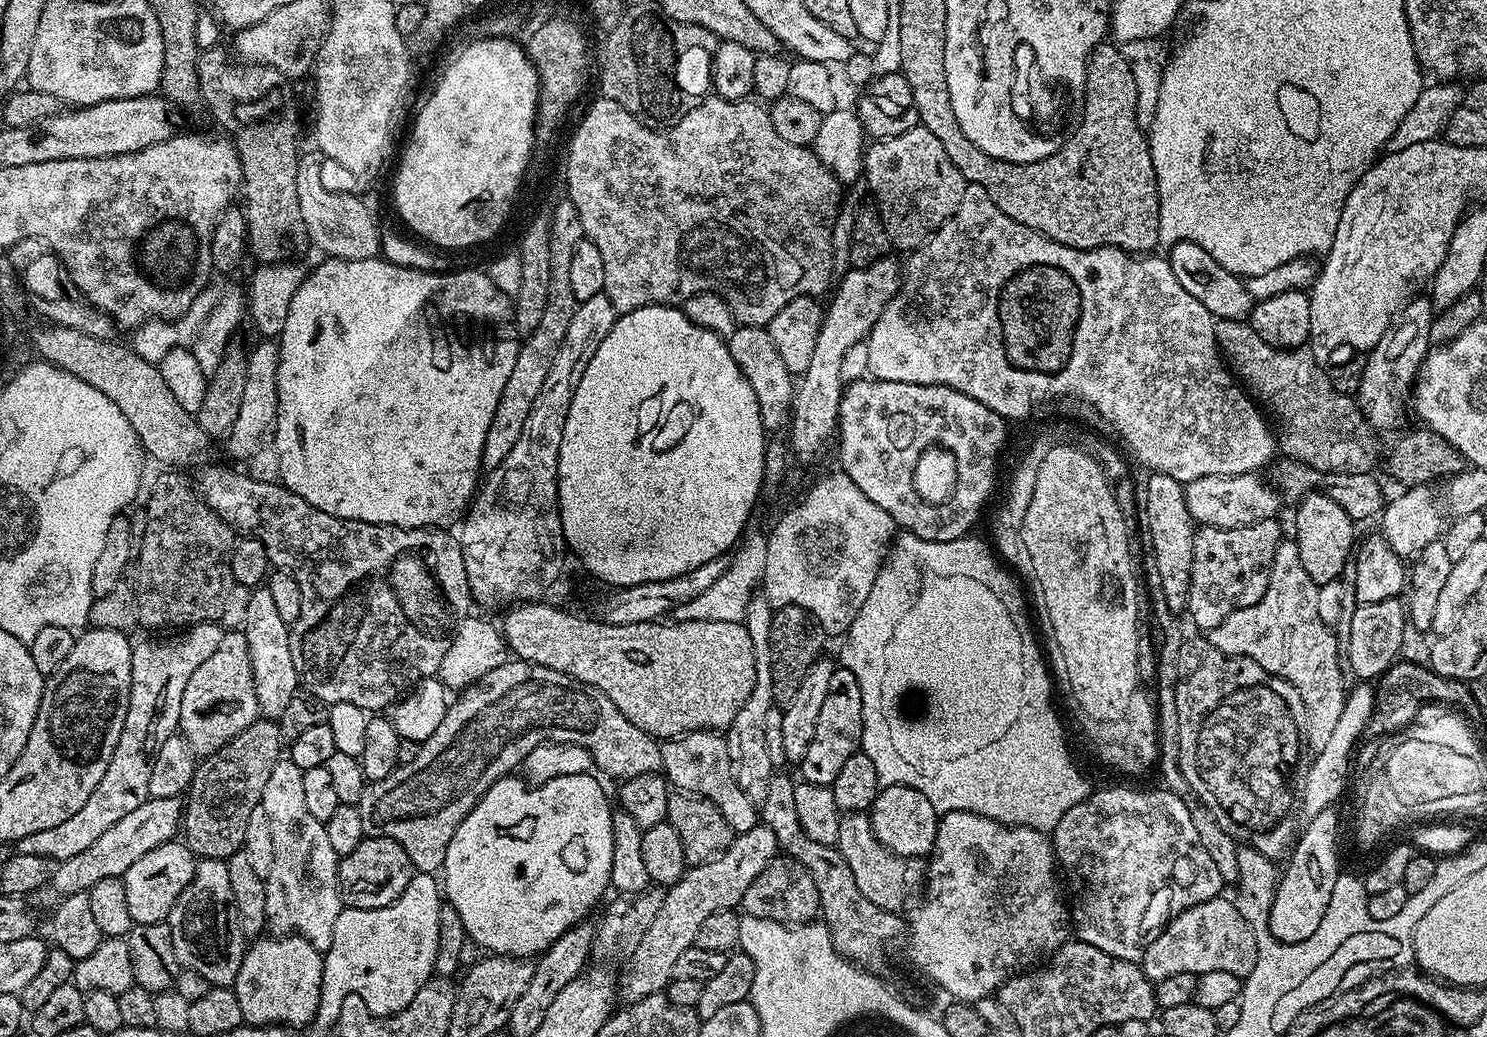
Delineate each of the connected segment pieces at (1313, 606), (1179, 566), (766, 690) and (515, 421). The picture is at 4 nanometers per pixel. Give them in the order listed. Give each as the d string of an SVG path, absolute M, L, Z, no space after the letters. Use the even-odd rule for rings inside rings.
M1281 539L1274 554L1272 572L1268 576L1266 594L1254 606L1246 606L1234 610L1218 626L1207 629L1206 638L1215 644L1218 650L1222 650L1228 656L1245 656L1258 666L1262 666L1267 672L1272 672L1275 676L1280 676L1284 680L1290 681L1294 690L1302 698L1302 706L1306 713L1306 744L1312 750L1319 750L1326 746L1330 739L1330 733L1334 731L1334 726L1342 714L1342 706L1346 695L1344 680L1340 677L1340 664L1342 668L1342 648L1338 643L1338 637L1333 629L1322 618L1318 618L1318 586L1302 570L1302 558L1298 558L1298 546L1295 539Z
M1152 472L1149 480L1142 486L1142 512L1148 515L1148 541L1154 550L1154 563L1158 566L1158 582L1162 582L1162 598L1166 598L1166 606L1180 614L1188 607L1188 591L1190 590L1190 570L1194 562L1194 538L1197 525L1188 512L1184 498L1184 487L1181 481L1175 480L1165 472Z
M756 594L748 603L743 618L744 629L750 634L750 642L754 646L754 654L756 655L756 681L754 688L750 690L750 698L746 698L746 702L742 702L742 710L738 710L738 714L734 714L734 722L730 722L730 726L726 729L724 741L726 742L726 750L730 754L730 766L734 778L738 782L738 786L746 794L746 798L750 798L754 802L762 802L768 793L768 782L774 775L774 757L768 752L770 743L770 727L766 724L766 714L774 707L772 699L772 663L768 661L770 658L770 622L774 608L769 604L763 595Z
M566 290L552 291L546 310L542 310L542 322L535 328L534 334L526 337L517 347L514 370L510 370L510 378L506 378L506 390L502 390L502 398L498 402L498 410L494 410L490 430L486 430L485 453L496 452L505 456L510 454L514 442L518 442L518 434L522 434L522 425L530 414L530 406L534 406L534 398L538 398L542 382L546 382L550 362L554 362L554 354L558 354L558 346L562 346L562 338L566 338L566 330L570 326L570 318L574 318L577 303L574 294Z

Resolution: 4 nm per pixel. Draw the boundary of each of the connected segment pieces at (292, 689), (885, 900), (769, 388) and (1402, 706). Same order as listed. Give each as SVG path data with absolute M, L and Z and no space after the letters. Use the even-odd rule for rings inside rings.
M266 586L251 589L242 631L250 646L250 664L254 670L254 692L258 694L260 716L278 718L282 710L286 710L290 698L297 696L298 681L294 670L294 654L290 650L290 626L282 622L274 598Z
M850 812L840 817L840 838L838 841L840 852L846 858L851 872L854 874L854 883L857 884L858 890L862 890L863 896L874 902L874 906L882 906L882 910L887 912L899 913L900 907L908 900L908 891L912 888L912 876L923 877L926 872L926 864L923 859L913 858L910 856L899 856L894 854L872 832L872 821L865 813Z
M739 325L734 334L726 338L726 343L730 350L730 358L734 358L738 370L744 375L746 382L750 382L750 390L754 390L754 398L760 407L760 420L765 429L780 427L788 416L794 392L794 373L786 370L786 362L782 362L779 357L767 327Z
M1396 661L1381 675L1375 683L1376 709L1369 721L1369 731L1376 734L1390 734L1409 726L1415 721L1418 709L1425 703L1439 703L1444 706L1470 707L1471 688L1465 681L1448 679L1438 674L1425 663Z

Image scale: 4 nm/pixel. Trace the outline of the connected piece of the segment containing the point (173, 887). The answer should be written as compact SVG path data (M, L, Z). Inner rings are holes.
M179 839L167 840L162 846L154 846L154 850L142 854L130 870L122 878L126 886L126 902L130 906L130 914L136 924L158 924L173 915L178 898L196 873L198 858L188 845Z

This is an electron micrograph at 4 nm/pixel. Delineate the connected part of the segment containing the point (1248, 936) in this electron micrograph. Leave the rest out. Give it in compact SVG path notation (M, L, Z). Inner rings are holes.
M1218 895L1173 915L1142 953L1142 969L1149 980L1165 980L1179 972L1203 974L1210 970L1226 970L1243 978L1254 970L1254 962L1258 962L1258 942L1254 930L1235 903L1224 899L1223 895Z

